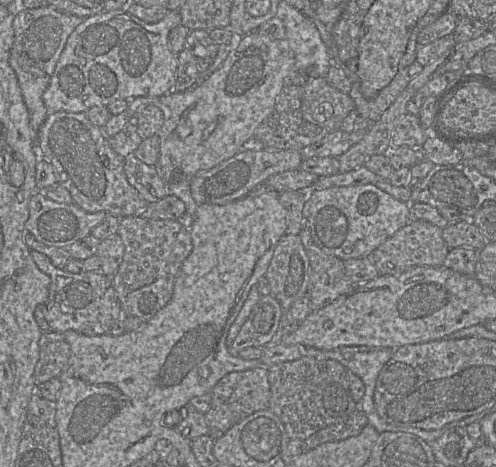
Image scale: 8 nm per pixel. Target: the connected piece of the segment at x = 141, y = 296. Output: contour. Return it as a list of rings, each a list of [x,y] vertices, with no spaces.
[[[127,216],[120,219],[118,235],[123,240],[125,253],[120,267],[111,277],[113,288],[126,315],[147,322],[173,296],[175,279],[193,249],[190,229],[176,220]]]

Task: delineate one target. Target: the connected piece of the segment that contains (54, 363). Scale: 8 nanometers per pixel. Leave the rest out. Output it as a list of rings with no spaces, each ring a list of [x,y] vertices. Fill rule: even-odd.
[[[43,332],[39,340],[40,357],[34,370],[34,381],[39,386],[59,377],[68,364],[71,347],[60,332]]]

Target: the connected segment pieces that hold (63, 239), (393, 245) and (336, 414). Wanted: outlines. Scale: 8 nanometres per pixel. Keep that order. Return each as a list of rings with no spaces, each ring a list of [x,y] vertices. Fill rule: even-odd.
[[[39,190],[31,196],[29,210],[29,217],[25,223],[26,230],[43,244],[60,248],[67,248],[74,242],[85,238],[91,234],[93,228],[108,216],[103,211],[96,213],[86,212],[75,203],[65,204],[53,201]]]
[[[412,219],[378,246],[370,254],[370,260],[380,275],[397,275],[413,266],[444,266],[449,250],[450,248],[442,237],[441,228],[423,220]]]
[[[309,356],[275,364],[268,368],[269,409],[281,420],[289,439],[305,440],[315,432],[335,424],[359,407],[350,393],[349,371],[337,360]]]

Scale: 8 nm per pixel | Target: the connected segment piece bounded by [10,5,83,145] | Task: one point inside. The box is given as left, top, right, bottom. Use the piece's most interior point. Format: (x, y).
(40, 35)

